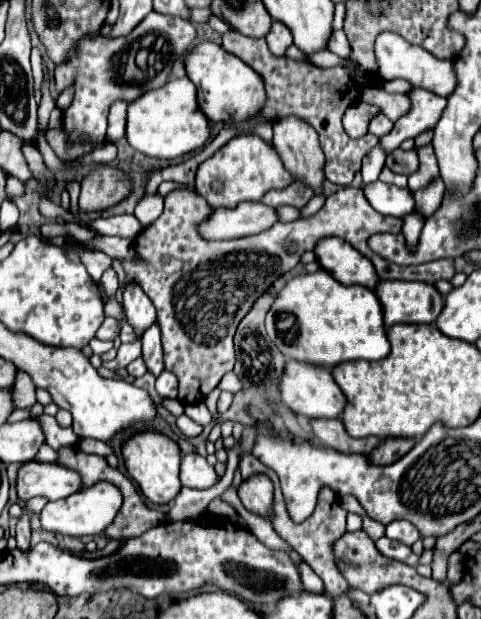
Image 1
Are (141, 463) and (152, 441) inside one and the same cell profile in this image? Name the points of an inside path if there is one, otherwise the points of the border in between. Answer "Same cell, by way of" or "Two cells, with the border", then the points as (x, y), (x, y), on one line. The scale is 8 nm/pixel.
Same cell, by way of (147, 452)

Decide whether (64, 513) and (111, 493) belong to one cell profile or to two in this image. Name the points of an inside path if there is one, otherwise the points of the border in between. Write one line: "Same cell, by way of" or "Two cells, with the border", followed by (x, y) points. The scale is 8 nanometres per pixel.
Same cell, by way of (65, 514)

